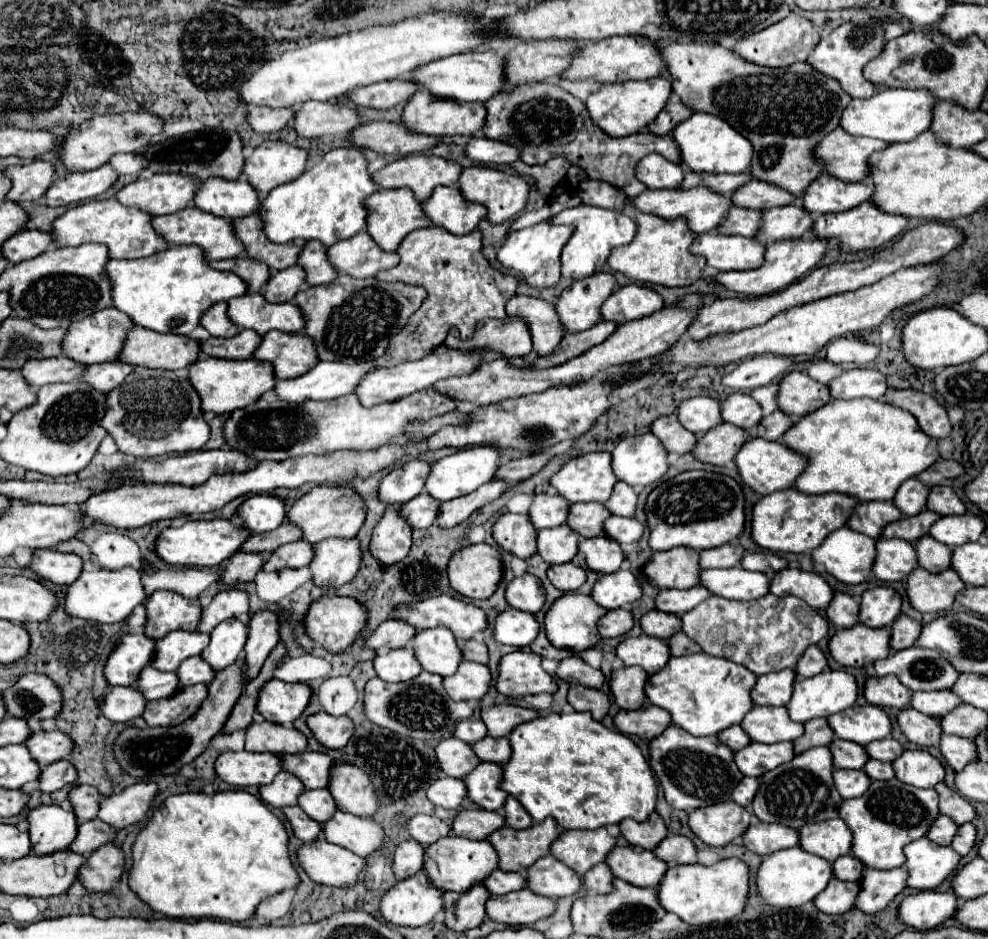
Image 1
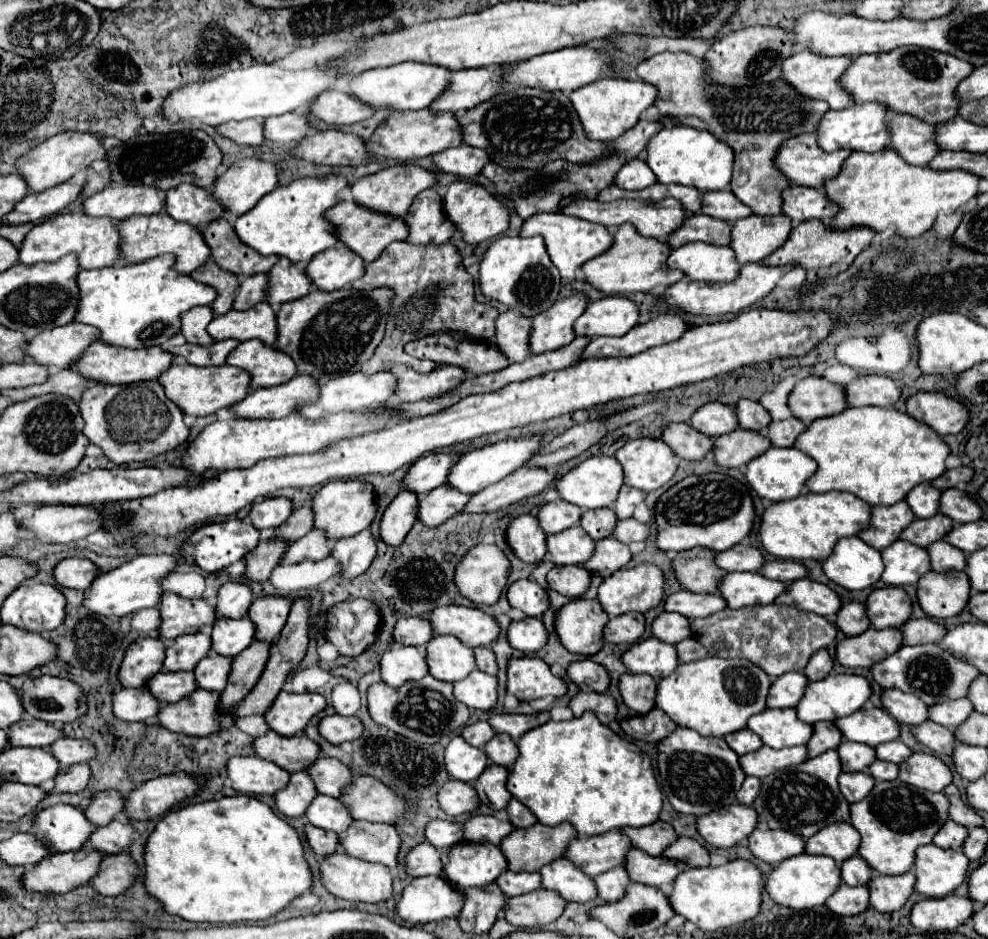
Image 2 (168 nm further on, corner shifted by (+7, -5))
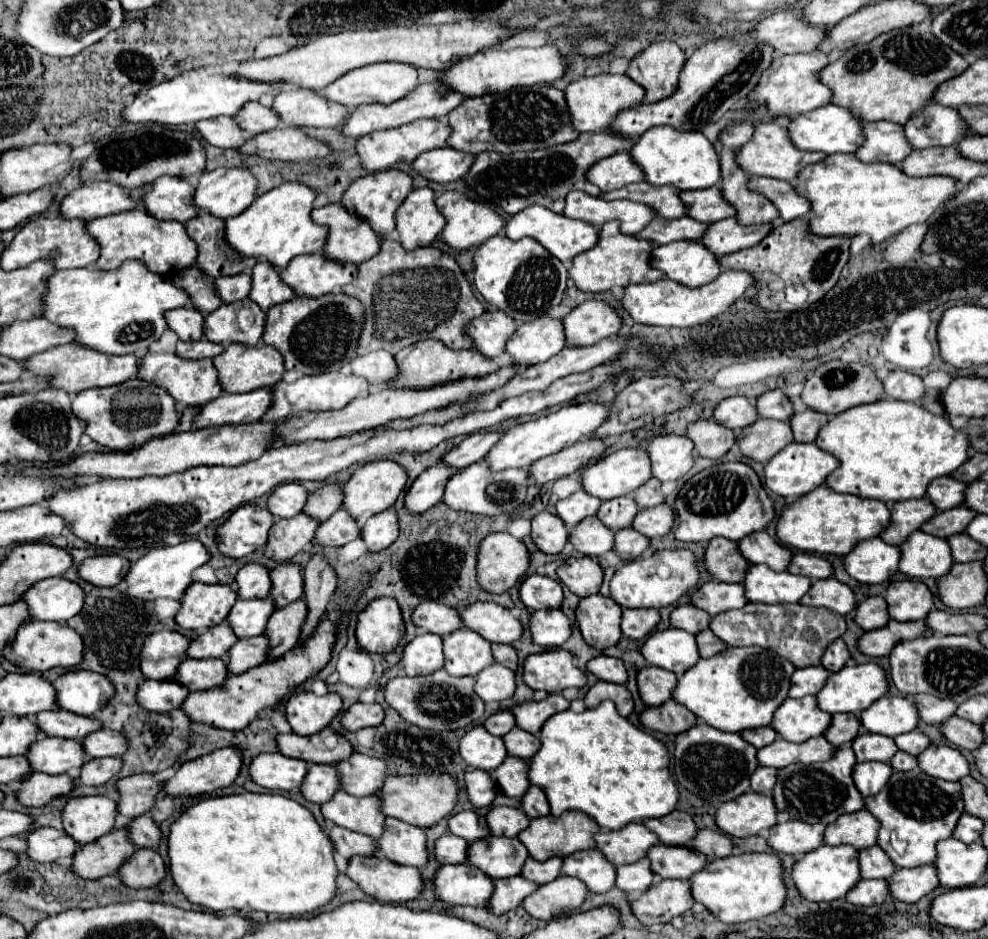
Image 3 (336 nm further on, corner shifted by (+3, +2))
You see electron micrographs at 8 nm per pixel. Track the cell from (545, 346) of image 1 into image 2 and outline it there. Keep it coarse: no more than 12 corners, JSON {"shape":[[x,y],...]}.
{"shape":[[508,309],[494,343],[510,359],[530,355],[532,319]]}

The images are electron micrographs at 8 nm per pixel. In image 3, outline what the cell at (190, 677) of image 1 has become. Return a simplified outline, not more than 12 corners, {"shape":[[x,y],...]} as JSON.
{"shape":[[242,638],[226,656],[232,674],[268,660],[268,638]]}

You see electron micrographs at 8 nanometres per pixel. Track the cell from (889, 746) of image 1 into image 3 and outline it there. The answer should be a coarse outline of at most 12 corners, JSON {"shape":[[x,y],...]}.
{"shape":[[916,730],[896,736],[900,750],[918,756],[930,746],[928,736]]}

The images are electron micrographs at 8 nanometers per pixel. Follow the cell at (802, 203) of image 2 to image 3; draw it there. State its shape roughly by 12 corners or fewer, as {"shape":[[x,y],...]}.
{"shape":[[750,176],[748,190],[762,192],[784,222],[808,214],[808,200],[790,182]]}

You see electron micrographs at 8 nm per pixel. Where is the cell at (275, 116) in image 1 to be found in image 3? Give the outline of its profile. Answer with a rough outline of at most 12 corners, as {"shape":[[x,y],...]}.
{"shape":[[228,116],[200,120],[196,130],[216,148],[238,148],[244,132]]}

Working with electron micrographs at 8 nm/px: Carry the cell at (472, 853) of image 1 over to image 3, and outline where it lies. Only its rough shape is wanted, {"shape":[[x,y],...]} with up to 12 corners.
{"shape":[[488,836],[468,862],[492,878],[522,872],[528,850],[518,838]]}

